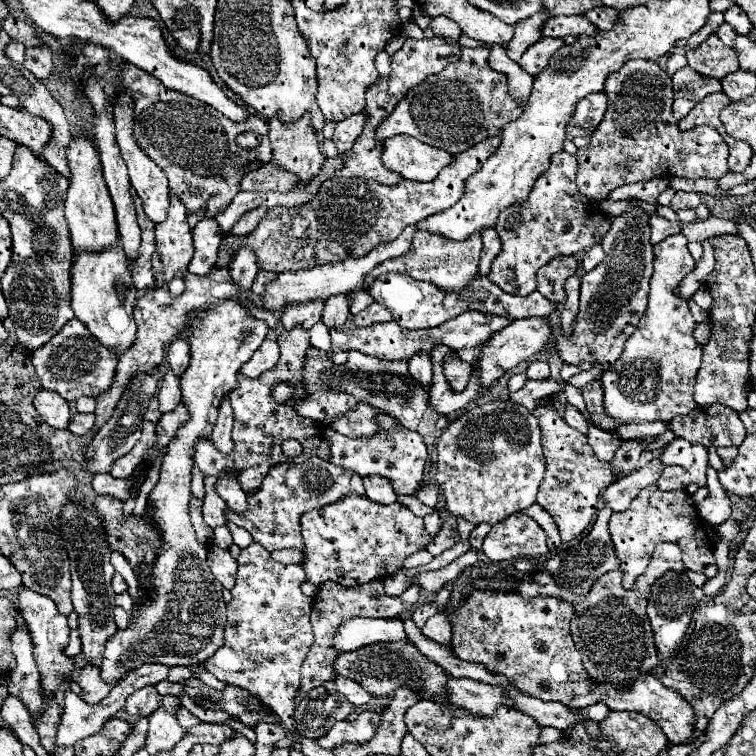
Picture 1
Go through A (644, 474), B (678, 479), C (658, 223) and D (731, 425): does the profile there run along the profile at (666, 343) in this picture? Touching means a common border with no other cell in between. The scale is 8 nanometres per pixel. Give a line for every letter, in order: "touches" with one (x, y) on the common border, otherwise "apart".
A: apart
B: apart
C: touches (667, 237)
D: touches (684, 414)

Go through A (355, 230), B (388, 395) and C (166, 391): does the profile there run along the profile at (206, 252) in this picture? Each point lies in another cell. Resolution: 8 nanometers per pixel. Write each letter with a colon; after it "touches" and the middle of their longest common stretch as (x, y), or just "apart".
A: touches (218, 251)
B: apart
C: apart

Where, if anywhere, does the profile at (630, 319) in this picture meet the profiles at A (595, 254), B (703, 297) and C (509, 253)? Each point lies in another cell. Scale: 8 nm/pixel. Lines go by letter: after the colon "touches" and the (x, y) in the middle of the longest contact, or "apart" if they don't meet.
A: touches (601, 261)
B: apart
C: touches (607, 231)

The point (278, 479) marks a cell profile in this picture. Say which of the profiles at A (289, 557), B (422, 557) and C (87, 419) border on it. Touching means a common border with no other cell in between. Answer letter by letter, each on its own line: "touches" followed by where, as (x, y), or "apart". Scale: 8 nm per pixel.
A: touches (286, 548)
B: apart
C: apart

